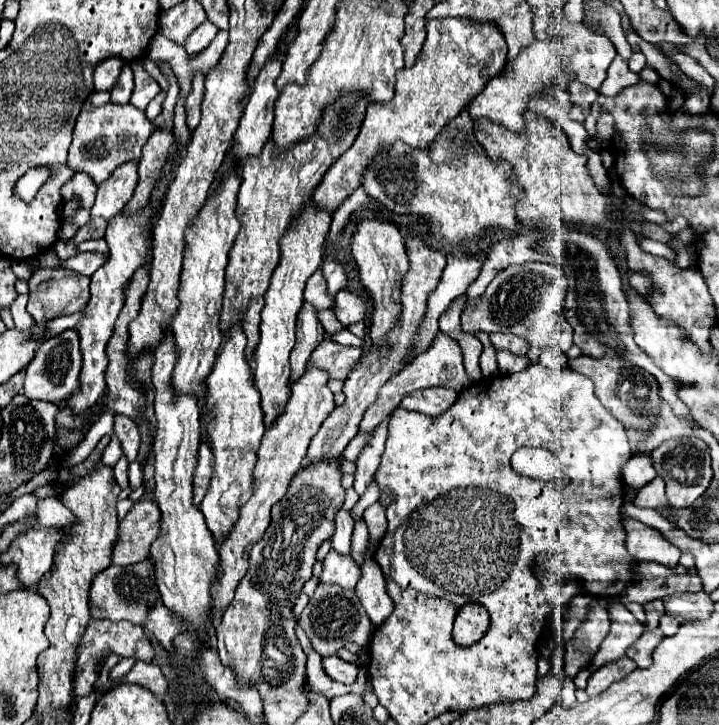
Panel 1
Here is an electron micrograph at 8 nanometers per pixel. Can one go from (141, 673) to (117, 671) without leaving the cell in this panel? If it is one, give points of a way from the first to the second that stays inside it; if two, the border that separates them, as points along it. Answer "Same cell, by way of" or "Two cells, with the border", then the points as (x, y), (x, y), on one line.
Two cells, with the border (121, 680), (132, 670), (132, 667), (134, 667), (134, 665), (136, 665), (137, 662)

